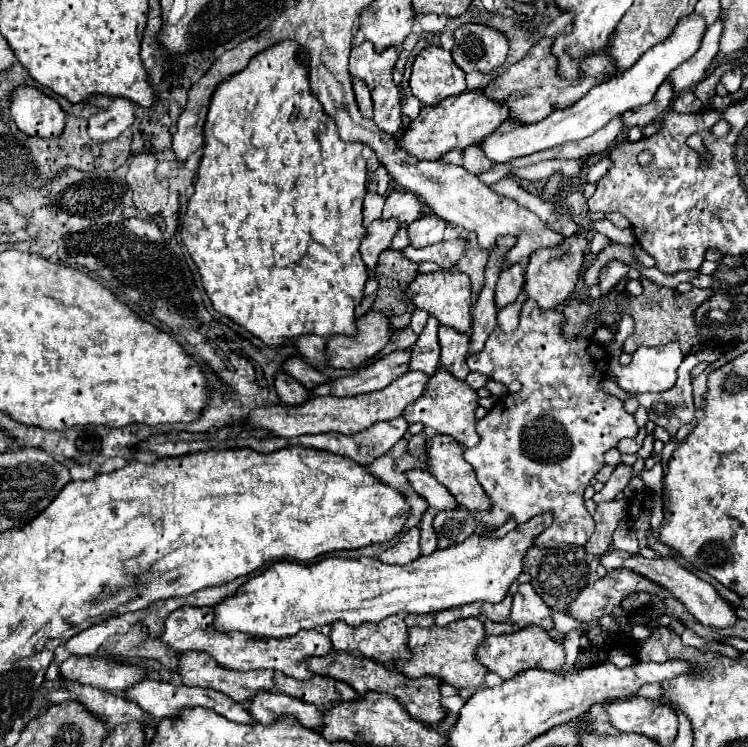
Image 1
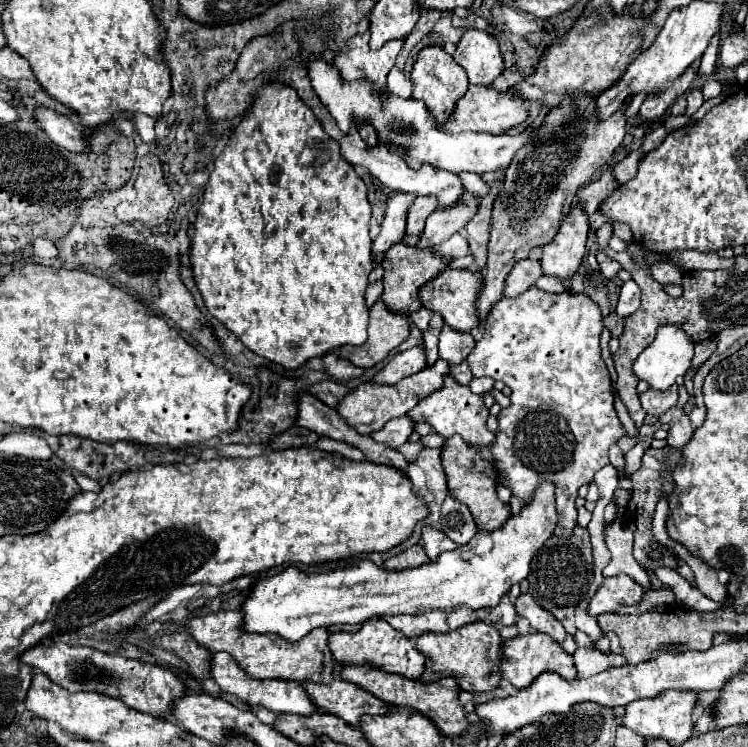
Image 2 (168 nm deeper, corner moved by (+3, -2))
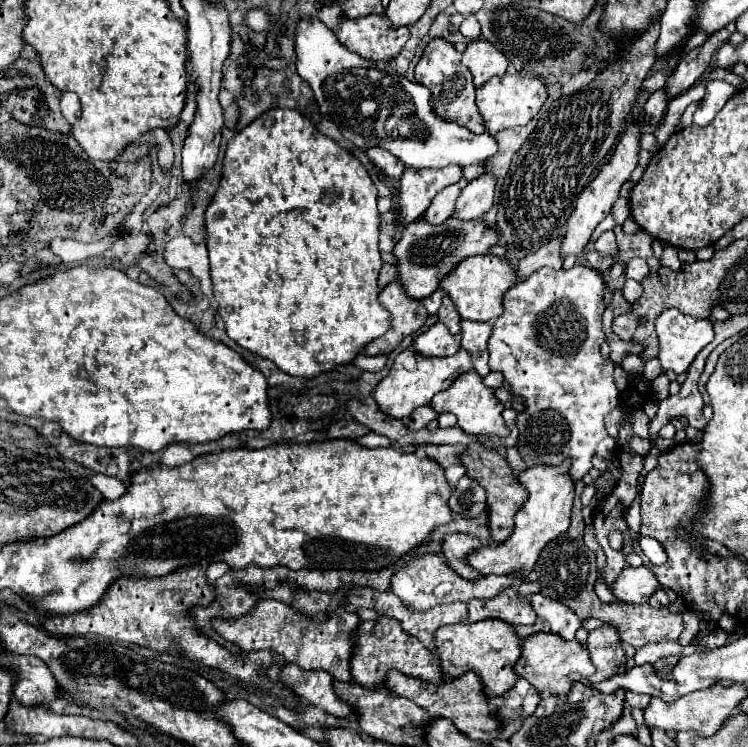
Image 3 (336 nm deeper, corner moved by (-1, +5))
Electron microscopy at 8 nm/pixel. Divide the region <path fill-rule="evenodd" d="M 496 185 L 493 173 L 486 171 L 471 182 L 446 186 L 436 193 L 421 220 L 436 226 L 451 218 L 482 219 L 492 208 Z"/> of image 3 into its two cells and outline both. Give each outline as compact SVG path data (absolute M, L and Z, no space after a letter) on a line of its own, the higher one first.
M488 171L476 180L464 183L451 218L462 221L482 219L492 208L496 185L495 176Z
M452 184L442 188L436 193L436 196L431 200L430 206L425 210L421 220L433 226L440 225L445 220L451 219L456 199L460 195L464 184Z

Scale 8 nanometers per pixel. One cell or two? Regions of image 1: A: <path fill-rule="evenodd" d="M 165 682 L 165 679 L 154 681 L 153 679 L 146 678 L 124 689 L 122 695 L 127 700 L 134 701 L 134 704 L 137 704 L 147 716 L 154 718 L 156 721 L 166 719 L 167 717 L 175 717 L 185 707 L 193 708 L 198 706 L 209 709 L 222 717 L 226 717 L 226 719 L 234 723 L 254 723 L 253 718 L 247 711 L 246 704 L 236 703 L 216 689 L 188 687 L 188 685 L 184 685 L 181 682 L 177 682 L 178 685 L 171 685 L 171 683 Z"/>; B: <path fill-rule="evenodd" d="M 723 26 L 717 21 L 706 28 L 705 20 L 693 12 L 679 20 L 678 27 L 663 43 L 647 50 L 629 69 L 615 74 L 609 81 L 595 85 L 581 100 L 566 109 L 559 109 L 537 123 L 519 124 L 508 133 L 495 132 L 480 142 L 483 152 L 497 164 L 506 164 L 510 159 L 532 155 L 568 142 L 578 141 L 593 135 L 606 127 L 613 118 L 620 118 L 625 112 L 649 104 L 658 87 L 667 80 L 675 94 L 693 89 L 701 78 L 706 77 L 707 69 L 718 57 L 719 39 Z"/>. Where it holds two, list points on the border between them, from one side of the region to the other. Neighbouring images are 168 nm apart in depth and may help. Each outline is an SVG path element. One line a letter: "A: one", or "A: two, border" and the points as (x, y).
A: one
B: two, border (706, 28), (702, 34), (700, 45), (687, 60), (684, 60), (668, 74), (667, 79)

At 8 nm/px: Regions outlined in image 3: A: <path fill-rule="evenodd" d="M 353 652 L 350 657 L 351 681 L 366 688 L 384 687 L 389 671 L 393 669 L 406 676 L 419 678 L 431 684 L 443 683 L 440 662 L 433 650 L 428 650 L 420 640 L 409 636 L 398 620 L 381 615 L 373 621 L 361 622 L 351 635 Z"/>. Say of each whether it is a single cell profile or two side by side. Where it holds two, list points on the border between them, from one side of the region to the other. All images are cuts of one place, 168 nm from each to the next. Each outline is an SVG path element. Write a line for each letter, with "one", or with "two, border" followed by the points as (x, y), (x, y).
A: one

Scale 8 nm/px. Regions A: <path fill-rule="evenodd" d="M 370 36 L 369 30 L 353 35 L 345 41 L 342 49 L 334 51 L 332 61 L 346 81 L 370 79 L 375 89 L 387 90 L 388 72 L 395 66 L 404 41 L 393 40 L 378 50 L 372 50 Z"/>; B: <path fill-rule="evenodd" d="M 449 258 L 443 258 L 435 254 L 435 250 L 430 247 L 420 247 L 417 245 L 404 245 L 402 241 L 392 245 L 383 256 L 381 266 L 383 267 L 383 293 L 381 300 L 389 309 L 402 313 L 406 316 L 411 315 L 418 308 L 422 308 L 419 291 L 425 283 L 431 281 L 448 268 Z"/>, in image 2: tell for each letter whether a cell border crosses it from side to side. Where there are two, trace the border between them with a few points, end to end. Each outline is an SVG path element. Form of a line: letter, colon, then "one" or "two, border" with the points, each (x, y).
A: one
B: one

